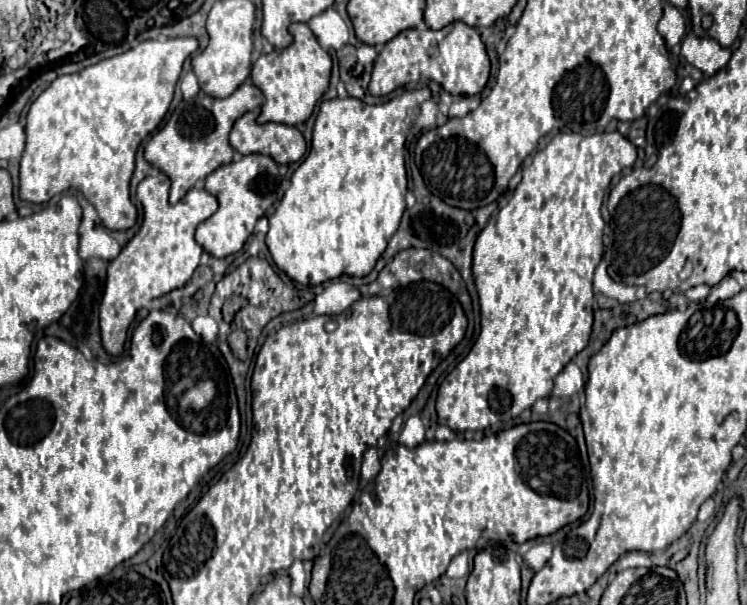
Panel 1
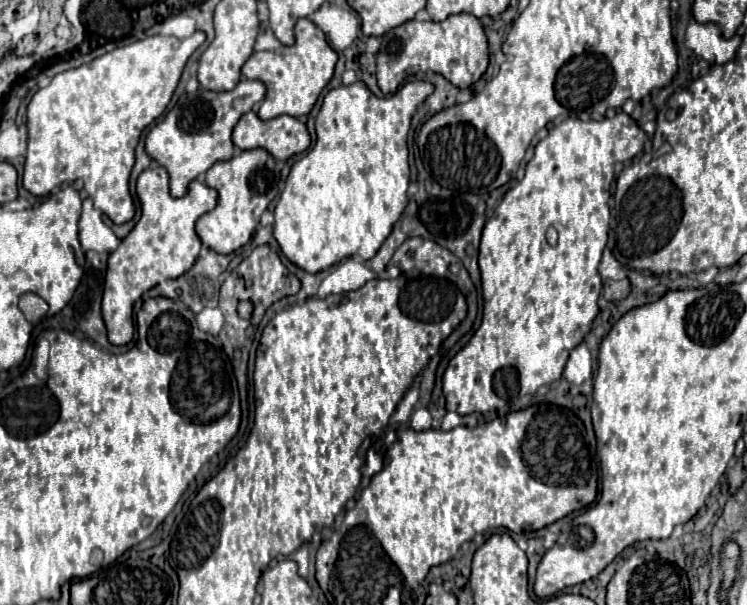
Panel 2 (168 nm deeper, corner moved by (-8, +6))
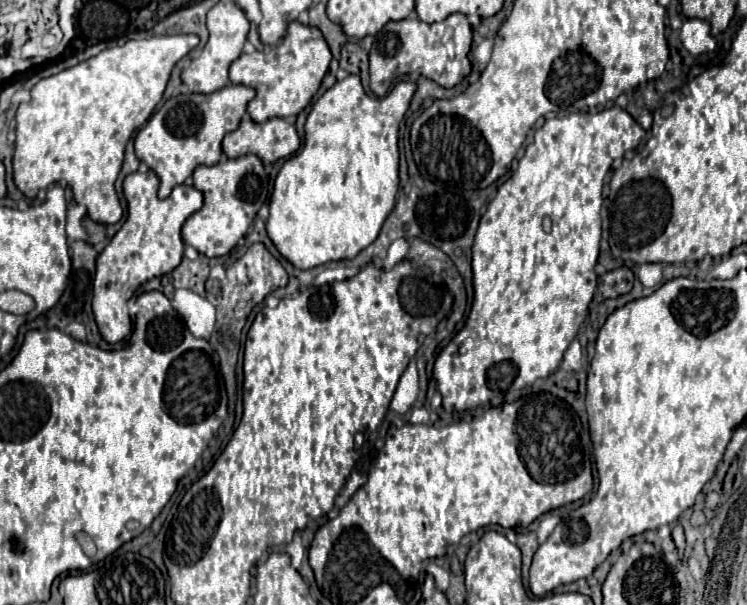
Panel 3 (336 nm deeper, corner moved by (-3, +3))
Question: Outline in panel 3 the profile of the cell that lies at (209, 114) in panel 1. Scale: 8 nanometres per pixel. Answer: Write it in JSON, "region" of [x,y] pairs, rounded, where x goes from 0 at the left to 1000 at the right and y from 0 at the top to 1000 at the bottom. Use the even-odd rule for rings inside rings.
{"region":[[[304,139],[282,155],[237,155],[229,159],[183,218],[181,255],[191,264],[213,294],[213,327],[224,327],[229,314],[245,304],[264,274],[290,271],[296,261],[296,231],[304,218],[312,218],[331,169],[341,162],[341,149],[331,142]]]}

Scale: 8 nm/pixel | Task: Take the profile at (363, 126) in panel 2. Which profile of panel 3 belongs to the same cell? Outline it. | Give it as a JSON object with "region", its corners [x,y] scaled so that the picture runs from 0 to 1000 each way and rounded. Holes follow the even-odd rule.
{"region":[[[467,122],[419,172],[408,202],[408,238],[403,251],[382,264],[368,294],[360,334],[363,354],[357,364],[360,393],[395,443],[411,446],[438,433],[475,426],[505,393],[515,360],[529,340],[534,314],[534,205],[556,149],[556,136],[534,136],[518,159],[497,162],[489,155],[481,126]]]}

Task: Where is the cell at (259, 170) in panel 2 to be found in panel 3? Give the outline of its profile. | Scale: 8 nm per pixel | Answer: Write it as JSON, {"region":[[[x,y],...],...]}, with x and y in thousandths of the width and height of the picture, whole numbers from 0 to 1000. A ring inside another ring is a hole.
{"region":[[[331,255],[315,264],[301,264],[288,274],[264,274],[258,281],[258,307],[272,321],[272,344],[256,354],[245,377],[242,393],[264,417],[288,426],[304,420],[333,380],[344,347],[357,331],[357,291],[349,264],[341,255]]]}

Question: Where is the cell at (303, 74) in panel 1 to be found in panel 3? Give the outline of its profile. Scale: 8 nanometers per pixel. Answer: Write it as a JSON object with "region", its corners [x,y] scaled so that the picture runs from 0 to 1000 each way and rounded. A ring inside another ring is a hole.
{"region":[[[390,36],[379,66],[363,83],[339,60],[345,60],[345,55],[333,55],[323,93],[307,109],[307,132],[341,149],[341,162],[331,172],[331,185],[341,202],[398,192],[427,149],[443,102],[443,86],[432,56],[422,43]]]}

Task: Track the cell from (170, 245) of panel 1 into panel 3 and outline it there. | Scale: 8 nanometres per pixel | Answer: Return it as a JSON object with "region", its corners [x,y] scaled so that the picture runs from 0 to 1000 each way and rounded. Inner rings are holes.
{"region":[[[193,268],[182,284],[165,298],[165,321],[170,331],[170,364],[162,380],[146,397],[141,413],[130,423],[130,450],[124,466],[124,522],[135,555],[146,565],[162,565],[175,552],[175,522],[170,496],[181,479],[207,460],[234,446],[245,426],[248,403],[242,397],[245,367],[272,340],[272,321],[250,304],[234,307],[221,327],[210,327],[213,294]]]}

